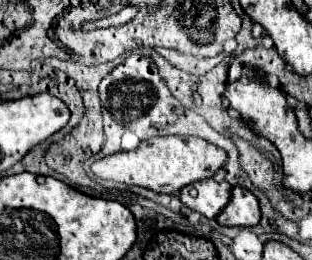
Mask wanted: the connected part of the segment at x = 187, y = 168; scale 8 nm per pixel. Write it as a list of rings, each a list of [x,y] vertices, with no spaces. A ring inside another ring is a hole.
[[[154,137],[142,141],[132,151],[120,151],[108,157],[102,157],[92,163],[92,173],[100,179],[128,183],[128,185],[140,185],[158,193],[176,193],[188,183],[202,181],[214,177],[214,173],[224,165],[226,151],[220,147],[214,147],[212,143],[206,143],[198,137]]]

